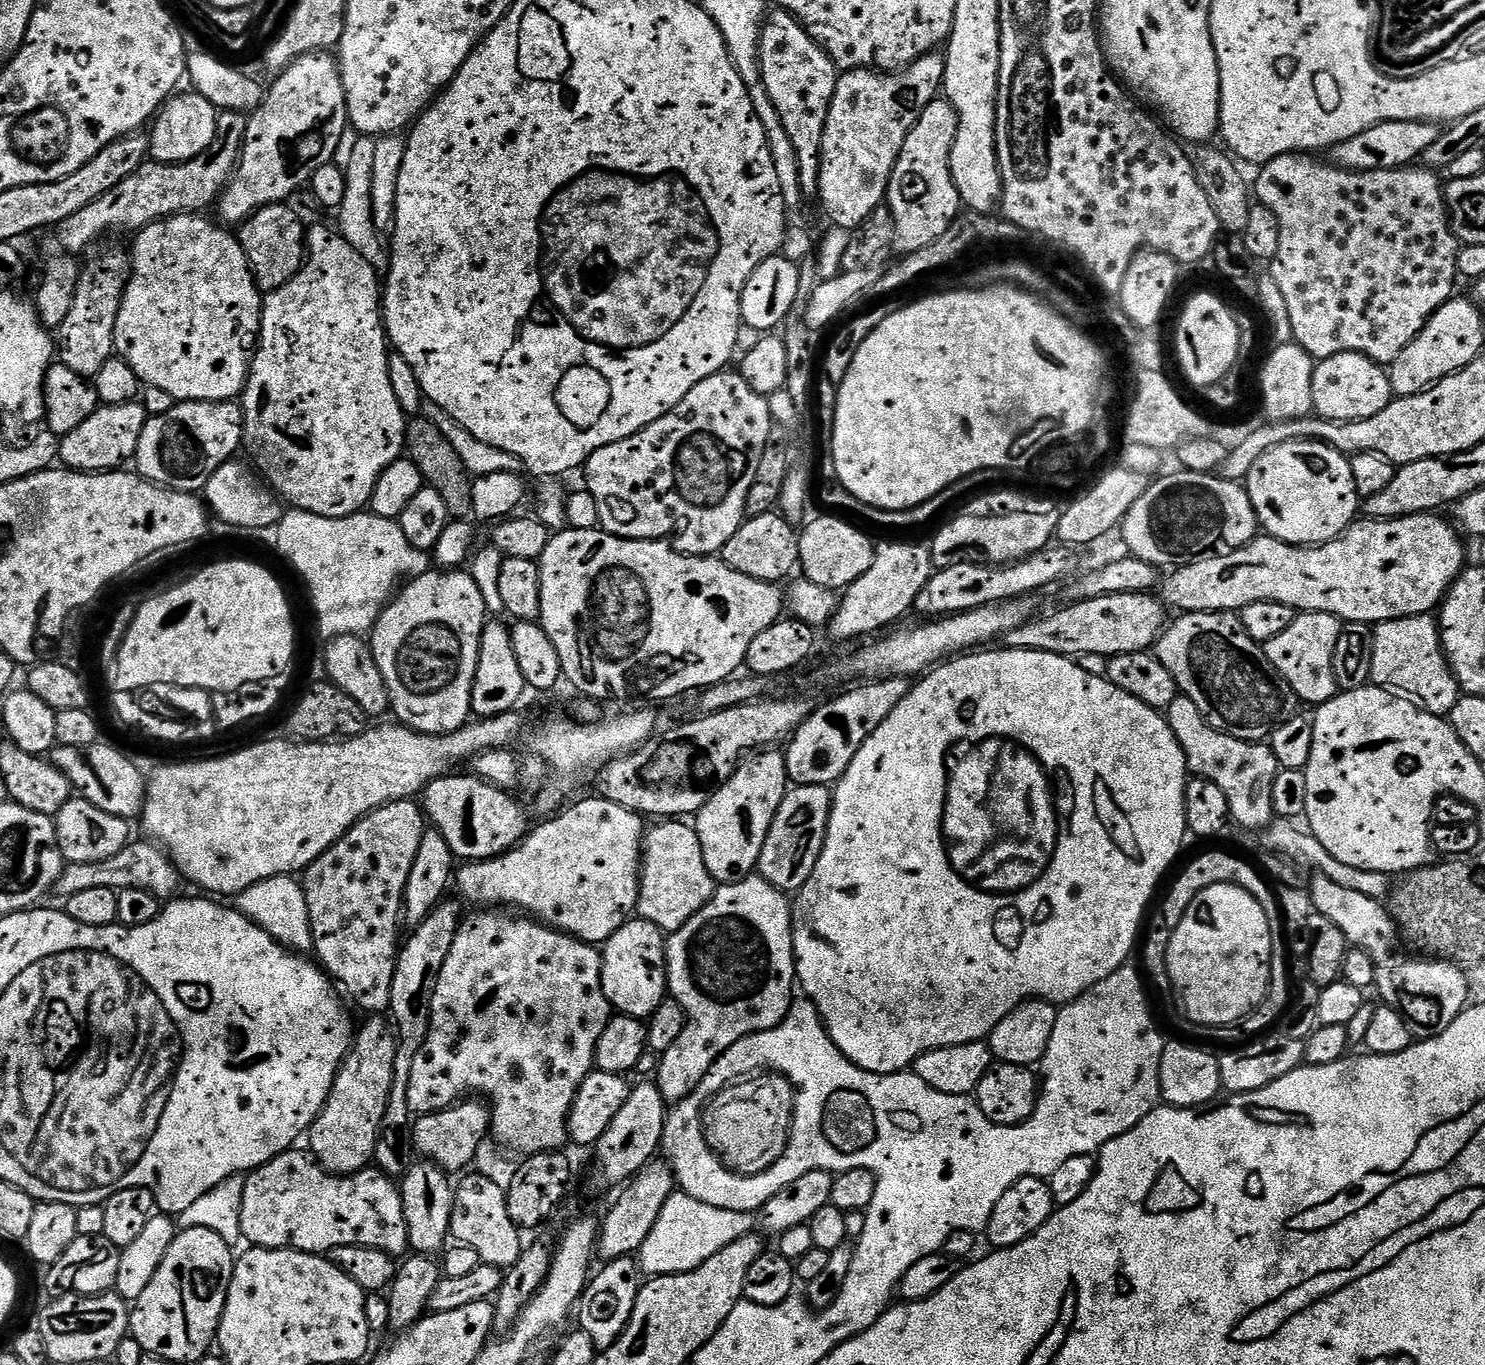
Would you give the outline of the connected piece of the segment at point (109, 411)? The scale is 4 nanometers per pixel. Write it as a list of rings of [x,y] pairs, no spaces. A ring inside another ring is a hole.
[[[133,402],[131,404],[123,404],[122,406],[97,407],[94,414],[90,414],[90,418],[86,418],[86,422],[82,422],[82,426],[78,426],[74,430],[70,430],[70,434],[60,437],[60,455],[59,463],[65,469],[73,472],[110,472],[119,469],[121,466],[133,459],[138,446],[138,438],[144,429],[144,423],[148,421],[149,415],[144,410],[143,403]]]

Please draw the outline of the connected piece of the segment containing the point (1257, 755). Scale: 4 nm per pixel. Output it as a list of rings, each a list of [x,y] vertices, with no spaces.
[[[1177,694],[1166,709],[1166,719],[1174,738],[1182,746],[1182,754],[1188,759],[1188,770],[1193,777],[1214,782],[1226,794],[1228,810],[1233,821],[1244,828],[1263,830],[1274,819],[1272,791],[1278,771],[1276,755],[1267,743],[1234,738],[1208,725],[1203,714],[1190,702],[1190,698]]]

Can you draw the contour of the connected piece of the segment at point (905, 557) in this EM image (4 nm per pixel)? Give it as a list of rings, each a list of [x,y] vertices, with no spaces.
[[[893,540],[877,543],[876,557],[870,570],[866,570],[866,574],[862,574],[858,582],[843,589],[836,606],[836,613],[826,626],[826,632],[836,640],[856,640],[859,636],[872,638],[891,629],[892,623],[908,610],[910,612],[919,592],[926,586],[934,571],[931,549],[925,545],[924,547],[918,545],[916,542]]]

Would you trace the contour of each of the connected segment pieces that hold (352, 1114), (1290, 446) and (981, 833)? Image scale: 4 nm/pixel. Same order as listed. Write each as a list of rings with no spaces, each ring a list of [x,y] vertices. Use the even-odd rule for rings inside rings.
[[[384,1018],[365,1020],[368,1021],[361,1028],[359,1025],[355,1029],[352,1051],[341,1064],[332,1093],[306,1136],[311,1155],[316,1157],[325,1172],[331,1172],[334,1176],[349,1176],[373,1163],[394,1082],[398,1041],[393,1025]]]
[[[1295,440],[1266,450],[1254,462],[1246,487],[1259,527],[1287,544],[1327,544],[1357,519],[1362,504],[1354,486],[1351,459],[1318,440]]]
[[[981,740],[969,748],[972,749],[962,753],[956,765],[951,765],[944,803],[944,843],[948,845],[948,857],[954,870],[969,881],[987,878],[990,872],[998,872],[1002,864],[1034,864],[1043,872],[1056,849],[1061,821],[1048,773],[1031,752],[1011,740]]]

